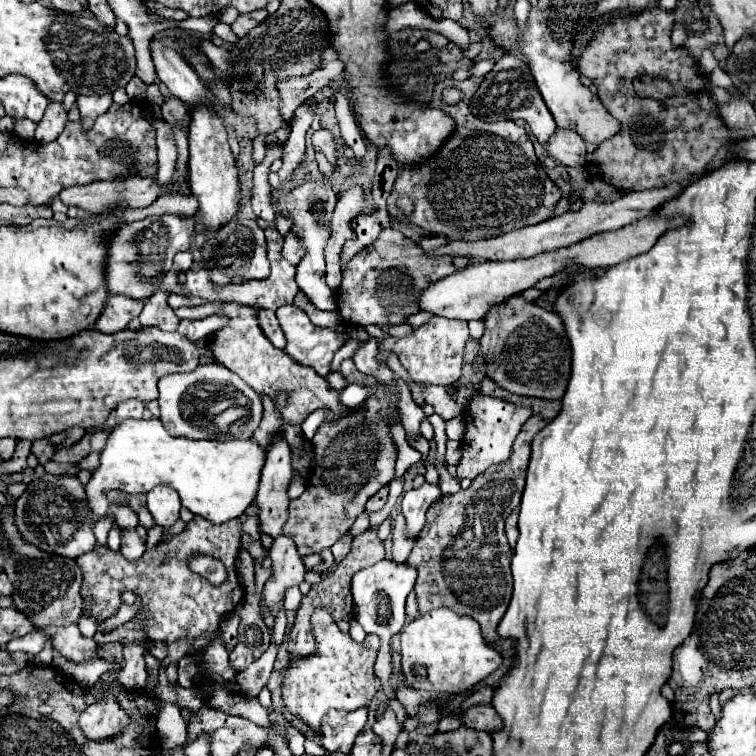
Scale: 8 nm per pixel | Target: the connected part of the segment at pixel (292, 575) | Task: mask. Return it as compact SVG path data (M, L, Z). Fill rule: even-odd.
M279 534L273 540L273 546L269 550L269 558L273 562L273 576L271 580L267 580L263 594L265 594L265 602L271 610L271 614L275 616L283 594L289 586L299 586L303 582L305 576L305 566L301 562L301 556L297 554L295 542L291 540L291 536L287 534Z

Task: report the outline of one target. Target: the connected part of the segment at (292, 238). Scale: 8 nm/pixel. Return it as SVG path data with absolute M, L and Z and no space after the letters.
M287 234L287 238L285 238L285 246L283 246L283 258L287 260L287 262L291 262L291 264L297 264L299 260L301 260L301 256L303 256L303 246L301 246L301 242L297 240L297 236L295 234Z

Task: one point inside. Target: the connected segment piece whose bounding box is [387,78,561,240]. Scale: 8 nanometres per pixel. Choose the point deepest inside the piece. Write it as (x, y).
(485, 180)

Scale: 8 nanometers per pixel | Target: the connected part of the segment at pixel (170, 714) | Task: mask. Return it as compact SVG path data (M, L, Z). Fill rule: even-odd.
M161 702L155 726L163 748L175 748L185 742L185 720L175 704Z

